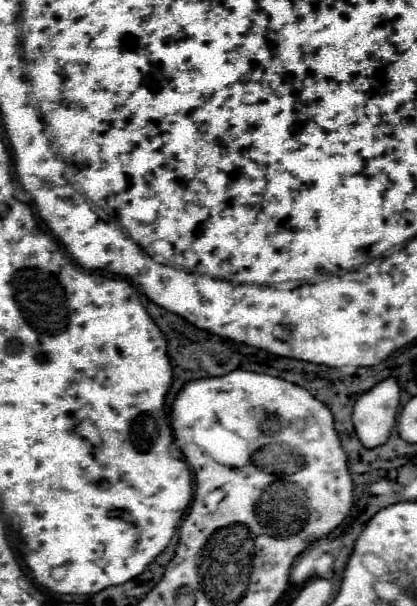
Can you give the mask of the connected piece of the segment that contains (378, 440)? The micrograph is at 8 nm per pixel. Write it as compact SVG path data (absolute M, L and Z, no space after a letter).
M386 378L358 398L352 412L352 422L358 440L366 448L382 446L388 440L396 424L398 402L400 388L396 384L396 378Z

